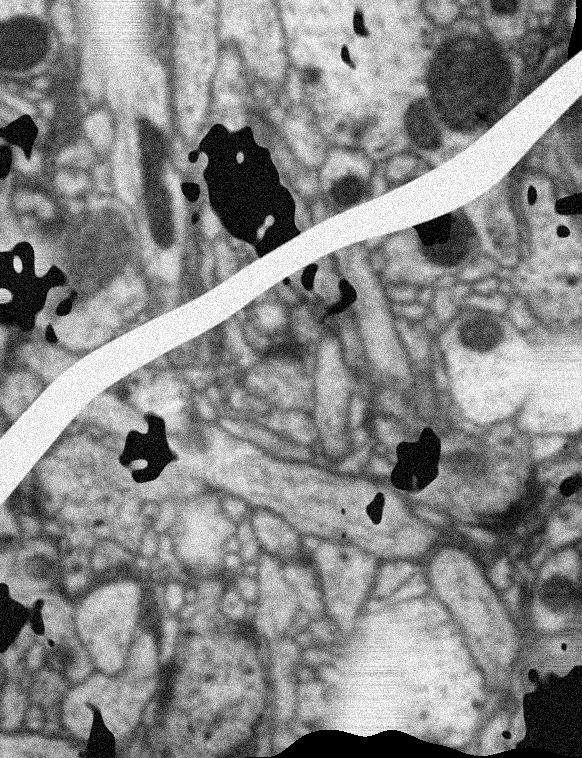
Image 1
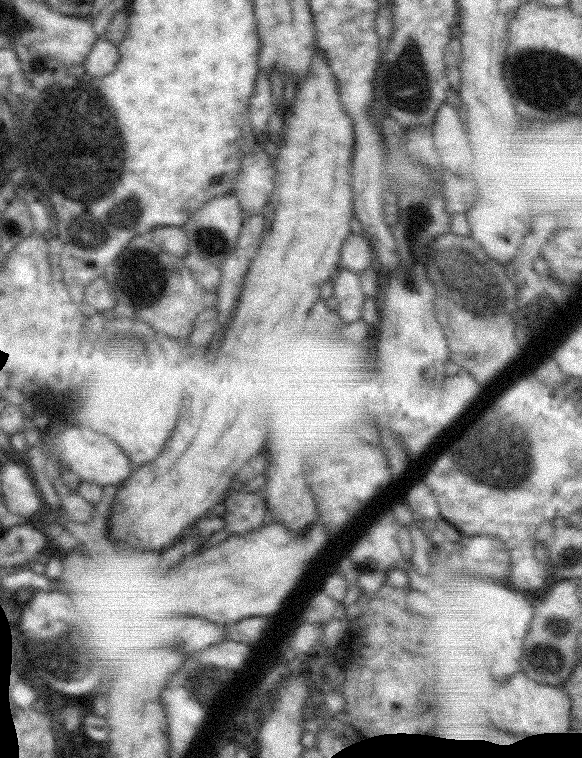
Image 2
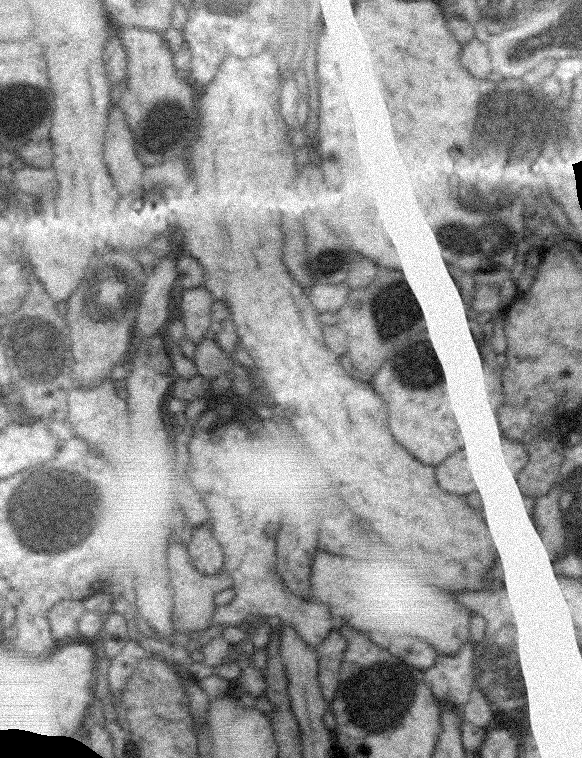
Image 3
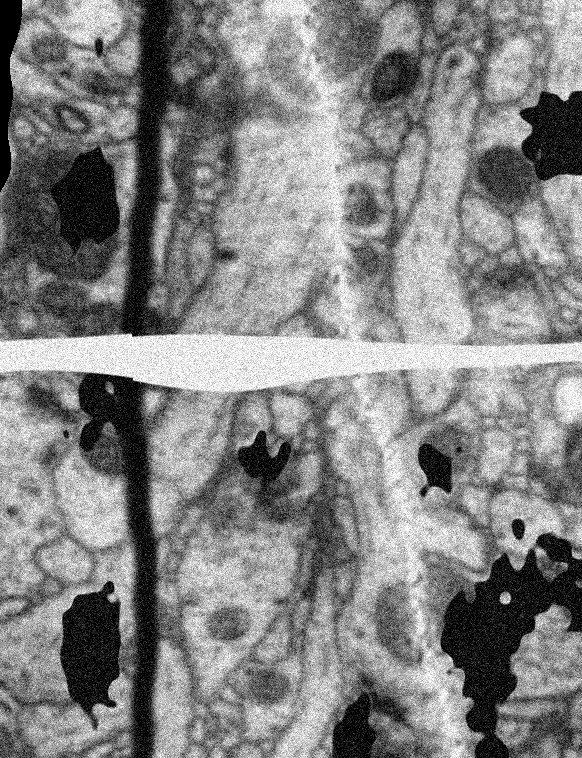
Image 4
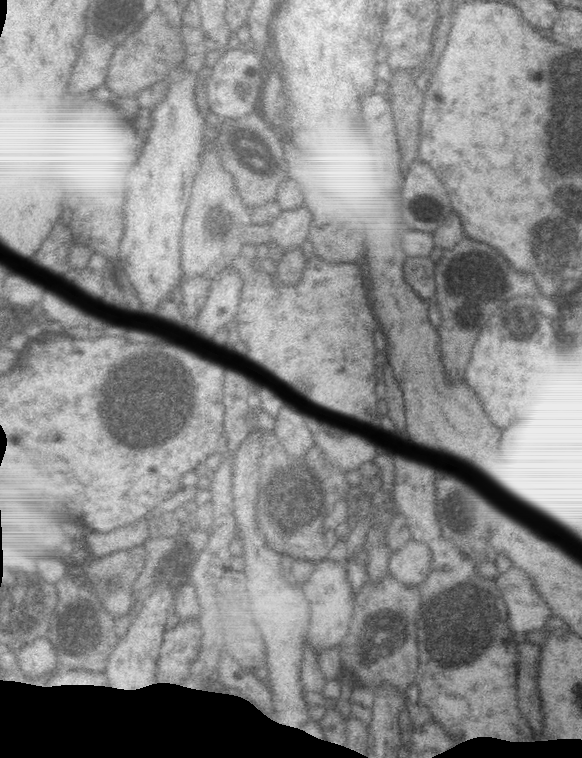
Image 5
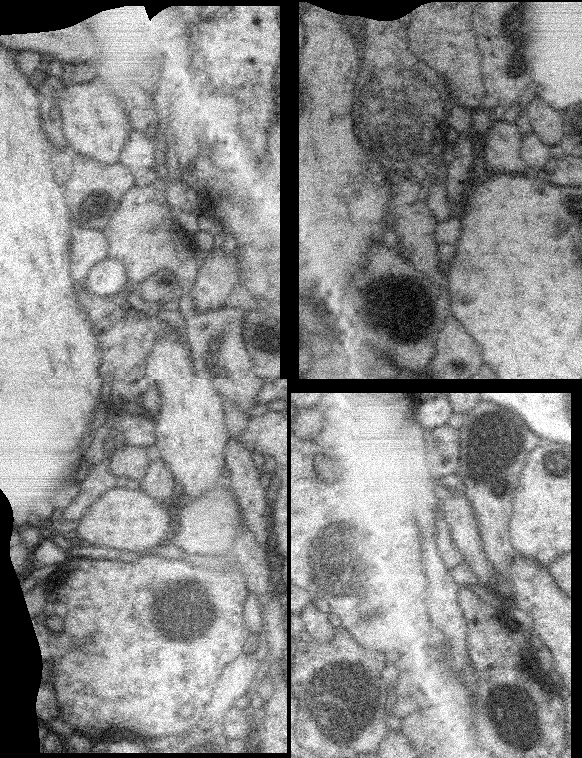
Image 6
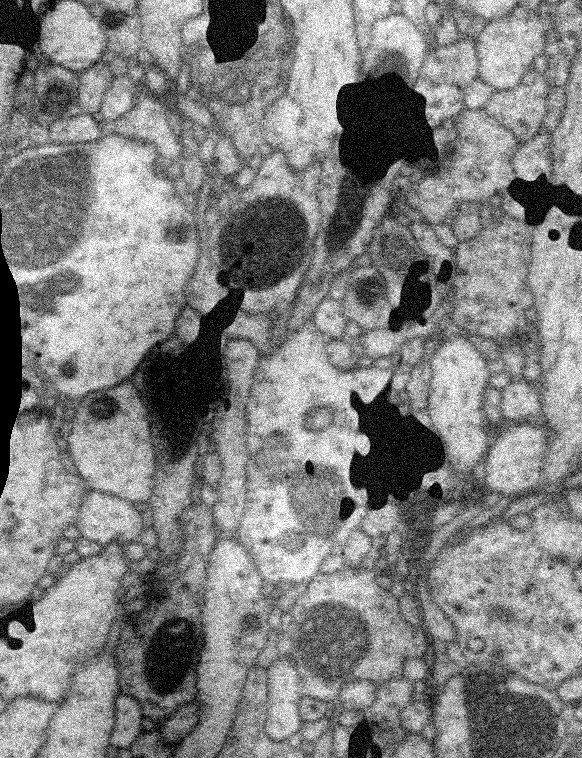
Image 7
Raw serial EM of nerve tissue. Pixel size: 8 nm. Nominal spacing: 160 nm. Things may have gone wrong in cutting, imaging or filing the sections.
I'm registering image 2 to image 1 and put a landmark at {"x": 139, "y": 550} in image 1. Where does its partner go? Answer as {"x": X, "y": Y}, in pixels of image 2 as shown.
{"x": 463, "y": 537}

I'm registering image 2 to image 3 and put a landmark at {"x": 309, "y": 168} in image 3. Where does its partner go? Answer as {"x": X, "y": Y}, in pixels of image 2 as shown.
{"x": 256, "y": 144}

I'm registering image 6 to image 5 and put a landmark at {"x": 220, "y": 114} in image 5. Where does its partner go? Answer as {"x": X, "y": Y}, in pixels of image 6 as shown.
{"x": 214, "y": 291}

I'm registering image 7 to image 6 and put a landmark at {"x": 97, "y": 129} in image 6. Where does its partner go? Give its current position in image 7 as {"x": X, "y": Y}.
{"x": 514, "y": 53}

